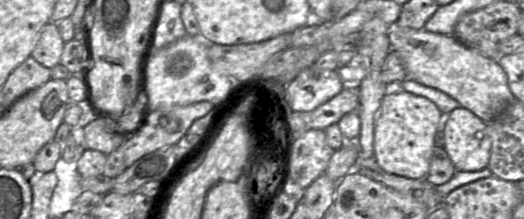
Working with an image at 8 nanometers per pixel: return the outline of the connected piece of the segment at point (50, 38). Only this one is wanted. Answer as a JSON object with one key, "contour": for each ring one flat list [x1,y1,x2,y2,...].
{"contour":[[49,21,41,29,31,56,40,64,51,69,60,63,64,43,57,24]]}

